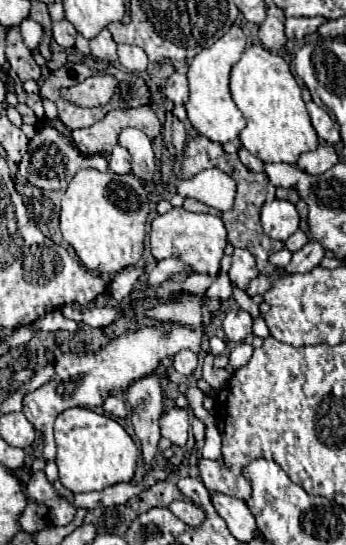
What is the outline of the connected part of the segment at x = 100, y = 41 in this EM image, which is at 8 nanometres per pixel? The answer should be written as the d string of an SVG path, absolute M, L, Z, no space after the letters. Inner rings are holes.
M107 28L101 30L101 34L97 38L93 38L89 44L91 44L91 54L95 58L105 60L105 62L115 62L117 60L117 44L111 38Z

